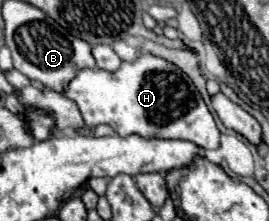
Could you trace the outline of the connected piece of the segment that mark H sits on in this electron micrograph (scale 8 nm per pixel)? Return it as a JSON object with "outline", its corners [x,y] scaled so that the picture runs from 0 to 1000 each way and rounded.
{"outline":[[[520,244],[506,281],[461,281],[431,326],[290,326],[238,434],[297,480],[335,588],[364,561],[401,561],[446,615],[513,606],[535,624],[654,624],[721,643],[758,679],[818,661],[818,588],[714,362],[647,290],[565,244]]]}

